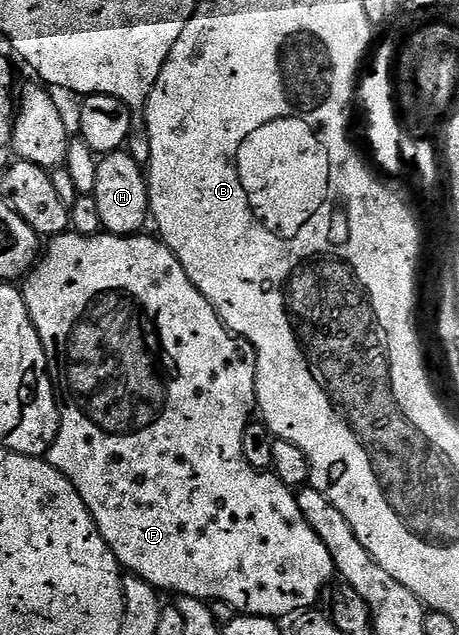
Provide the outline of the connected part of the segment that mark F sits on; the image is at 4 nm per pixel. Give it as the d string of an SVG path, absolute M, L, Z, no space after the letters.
M66 231L48 242L49 250L46 253L44 250L43 256L24 278L25 302L39 331L43 351L49 360L49 372L59 394L61 426L55 443L49 448L47 460L73 484L75 491L79 491L122 570L143 578L158 591L172 595L231 603L238 613L274 619L292 618L298 611L308 611L318 604L321 592L330 588L329 580L335 577L335 570L331 551L323 547L323 539L319 539L307 519L303 519L294 490L284 485L276 473L251 467L247 455L243 455L243 431L250 424L252 417L249 416L252 413L254 416L257 403L257 352L251 342L238 340L230 333L213 310L213 304L195 283L191 283L191 279L187 279L187 271L183 271L175 254L156 236L145 236L102 231L88 237Z

